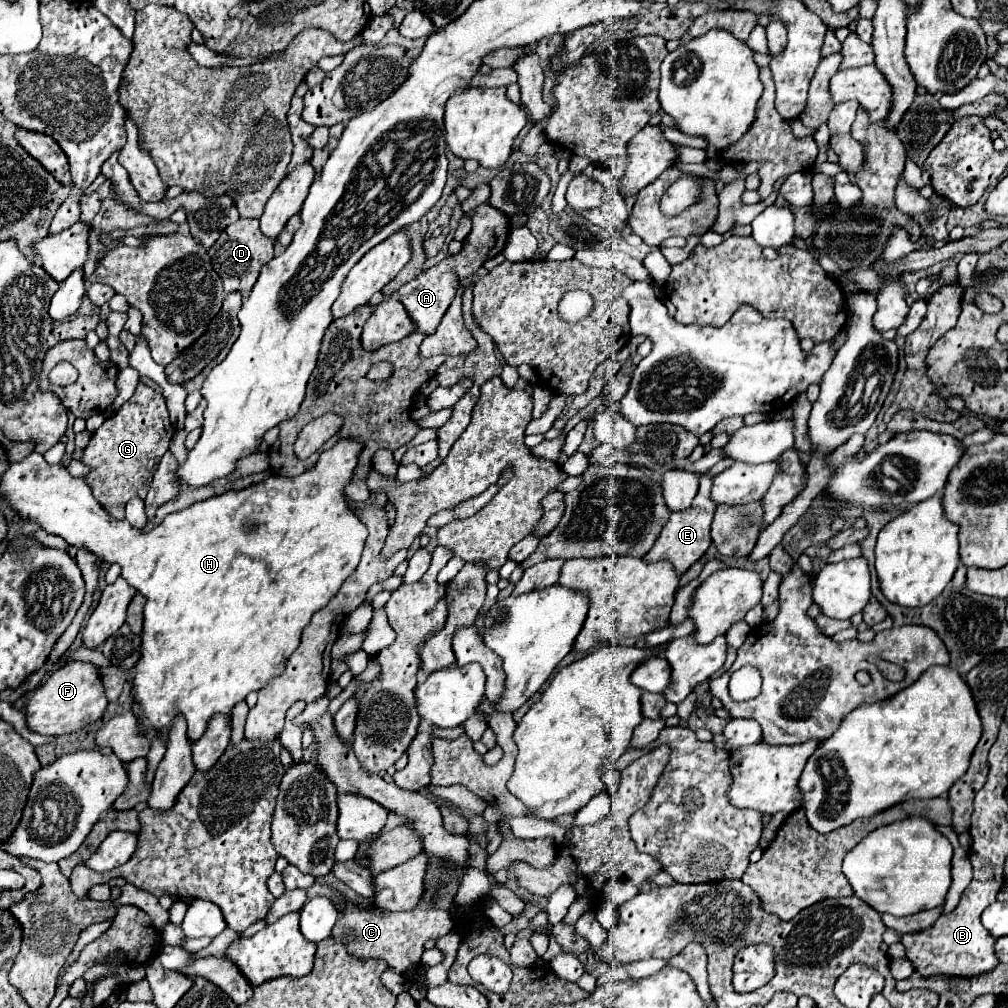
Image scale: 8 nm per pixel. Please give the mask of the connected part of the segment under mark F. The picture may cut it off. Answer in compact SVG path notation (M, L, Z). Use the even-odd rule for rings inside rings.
M70 661L64 667L52 671L52 675L36 689L34 697L26 707L26 721L32 731L56 737L62 733L84 729L86 725L98 721L106 707L108 699L104 695L100 669L94 663Z

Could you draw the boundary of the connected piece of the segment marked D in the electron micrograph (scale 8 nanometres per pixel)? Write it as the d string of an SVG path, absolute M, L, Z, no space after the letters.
M238 219L222 231L218 241L208 249L208 255L212 259L214 271L224 283L224 293L246 293L254 287L262 265L266 265L274 257L274 241L270 237L262 237L258 219Z

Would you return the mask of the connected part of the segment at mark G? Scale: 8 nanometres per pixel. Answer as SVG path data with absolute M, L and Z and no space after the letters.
M138 383L134 395L120 407L120 411L106 419L104 425L92 433L92 439L82 455L82 463L90 467L90 473L84 477L84 481L92 489L94 499L110 517L118 521L124 519L124 505L128 499L146 497L154 469L166 453L174 431L176 429L168 419L164 397L152 387Z

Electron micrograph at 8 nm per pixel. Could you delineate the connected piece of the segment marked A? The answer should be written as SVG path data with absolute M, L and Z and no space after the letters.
M480 205L472 211L470 217L472 217L474 227L472 227L472 235L468 235L466 241L462 243L462 251L458 255L450 255L444 261L440 261L438 265L422 271L416 279L412 279L410 283L406 283L398 289L398 299L402 301L408 315L414 319L414 323L418 325L418 331L422 331L426 335L434 333L434 329L438 327L442 315L446 313L446 309L450 307L450 303L456 295L458 285L462 285L464 279L472 277L484 265L484 261L502 253L502 249L506 247L508 233L510 233L506 213L502 213L490 205Z

